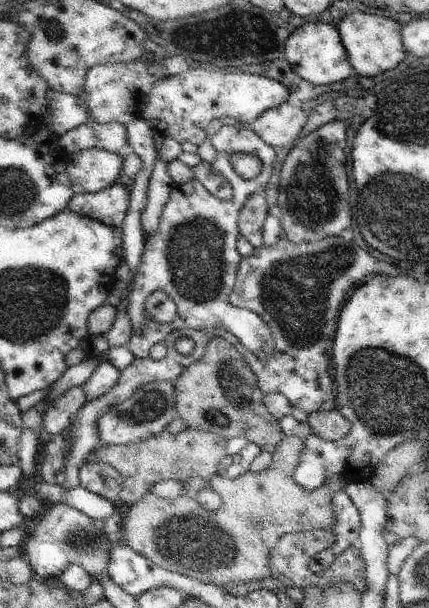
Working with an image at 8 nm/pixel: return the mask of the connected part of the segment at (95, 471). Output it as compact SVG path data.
M86 462L79 471L79 485L121 506L120 491L124 479L111 465Z

